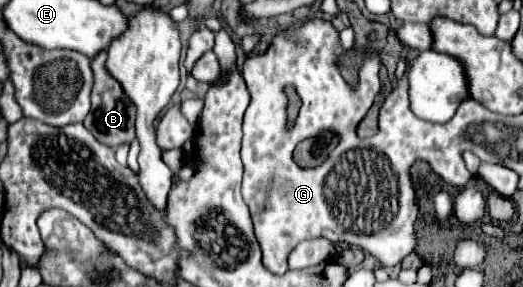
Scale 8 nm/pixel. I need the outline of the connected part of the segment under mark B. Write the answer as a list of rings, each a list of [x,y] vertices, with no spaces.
[[[103,52],[103,54],[99,54],[99,58],[91,60],[95,84],[93,84],[93,92],[91,92],[91,110],[83,124],[87,126],[87,130],[91,130],[91,134],[99,142],[103,142],[109,148],[117,148],[121,144],[131,144],[135,140],[135,106],[123,94],[121,86],[117,82],[113,82],[113,78],[107,74],[107,70],[103,66],[105,58],[107,58],[107,52]]]

